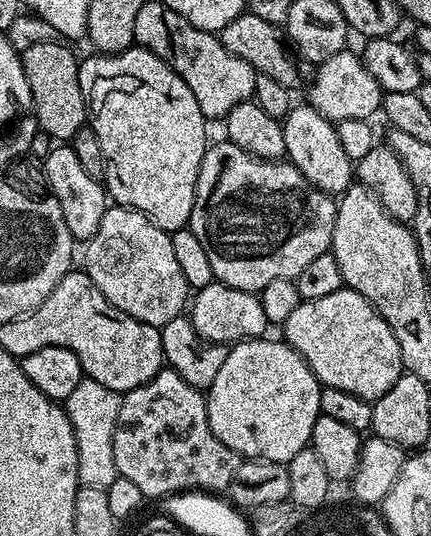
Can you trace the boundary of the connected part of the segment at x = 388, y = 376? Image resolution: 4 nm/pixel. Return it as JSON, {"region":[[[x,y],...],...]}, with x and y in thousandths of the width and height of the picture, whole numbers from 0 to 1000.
{"region":[[[810,537],[768,545],[759,556],[691,571],[687,582],[668,590],[659,616],[659,636],[708,672],[715,687],[724,687],[749,720],[789,724],[789,731],[817,731],[817,739],[835,739],[861,754],[882,739],[891,739],[891,731],[900,731],[900,724],[910,724],[910,716],[919,716],[919,709],[937,694],[928,649],[907,625],[900,604],[879,586],[868,584],[865,571]]]}

